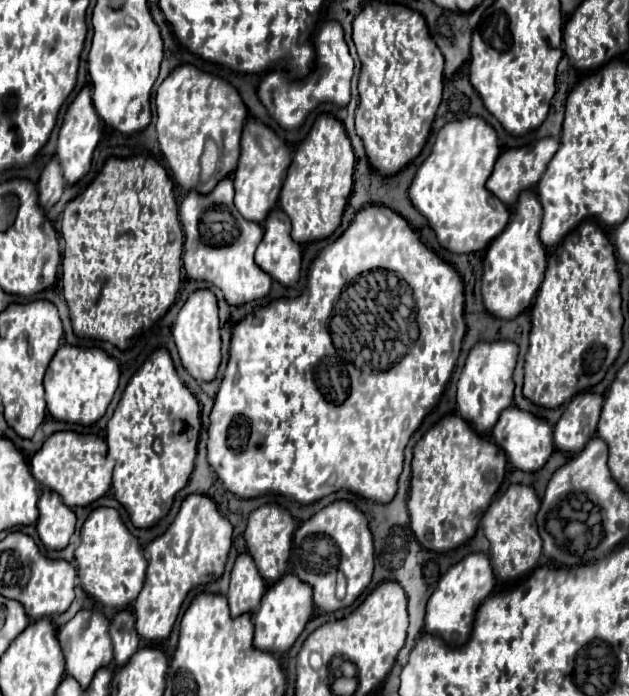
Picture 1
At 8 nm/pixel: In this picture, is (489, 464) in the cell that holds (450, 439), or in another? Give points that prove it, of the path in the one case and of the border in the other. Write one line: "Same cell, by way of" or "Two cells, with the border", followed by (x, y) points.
Same cell, by way of (463, 438), (473, 437), (489, 457)

